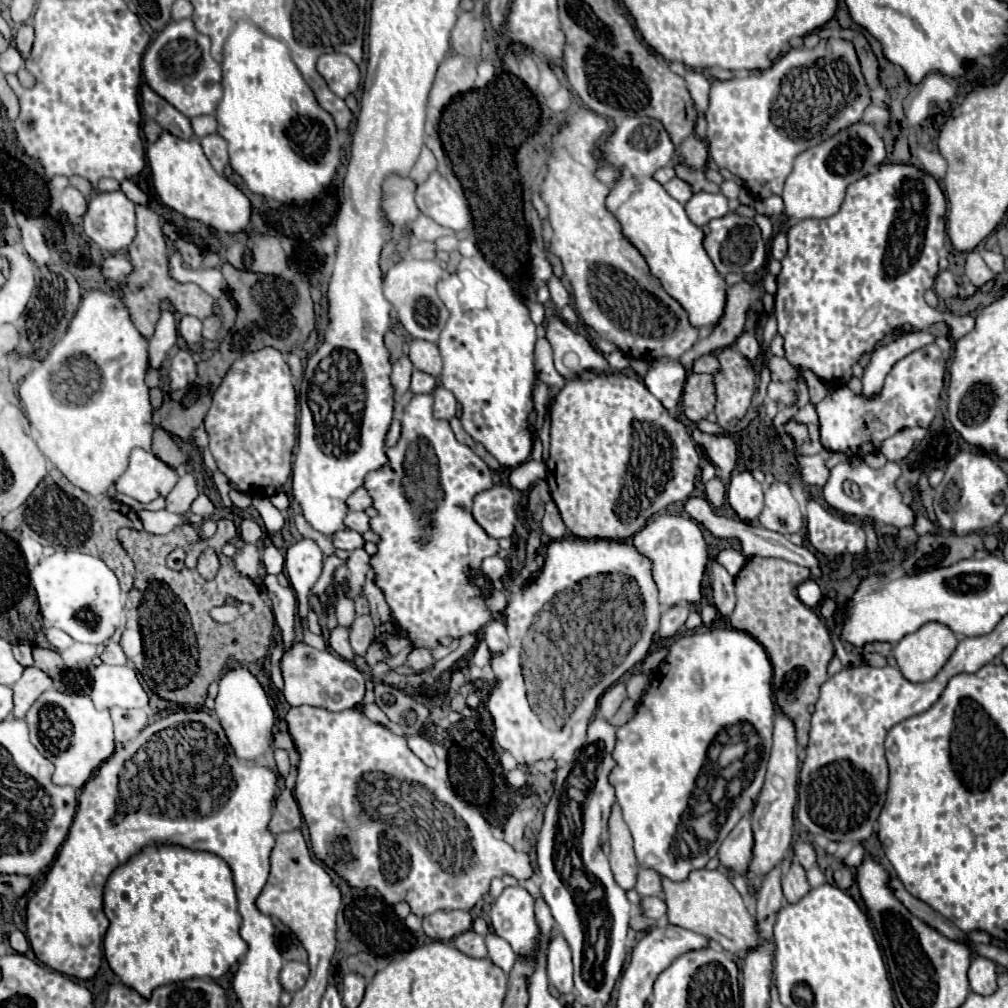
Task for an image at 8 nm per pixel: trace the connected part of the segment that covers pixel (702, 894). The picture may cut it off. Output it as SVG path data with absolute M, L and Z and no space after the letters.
M697 869L691 871L687 881L675 883L669 879L663 879L663 891L667 901L667 919L671 925L689 929L693 933L699 933L717 945L721 945L729 955L741 955L747 951L757 949L759 945L759 933L757 923L749 915L743 897L737 893L729 877L721 871L707 871Z

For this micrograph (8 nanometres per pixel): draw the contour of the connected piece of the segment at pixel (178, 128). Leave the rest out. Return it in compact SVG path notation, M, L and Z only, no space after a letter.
M143 83L141 87L141 105L143 105L145 115L157 121L165 131L171 131L173 135L181 139L195 137L191 131L189 119L183 113L179 113L171 103L167 103L163 97L159 97L147 83Z

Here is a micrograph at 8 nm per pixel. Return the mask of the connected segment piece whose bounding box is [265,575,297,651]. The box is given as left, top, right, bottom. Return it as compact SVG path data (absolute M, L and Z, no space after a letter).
M267 575L265 577L265 585L267 585L267 595L269 595L269 603L273 607L273 615L277 621L277 627L281 631L283 637L283 649L289 651L295 643L295 593L293 589L285 589L277 583L277 577Z

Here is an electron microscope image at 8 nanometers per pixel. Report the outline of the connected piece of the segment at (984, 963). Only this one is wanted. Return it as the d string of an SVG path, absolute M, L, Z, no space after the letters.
M973 957L969 967L969 985L979 995L993 995L997 991L997 967L989 959Z

